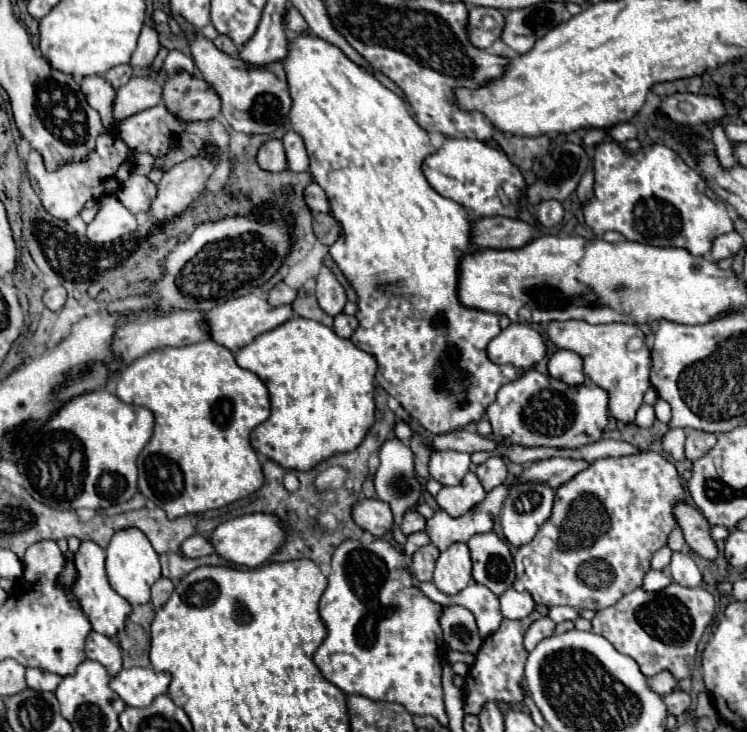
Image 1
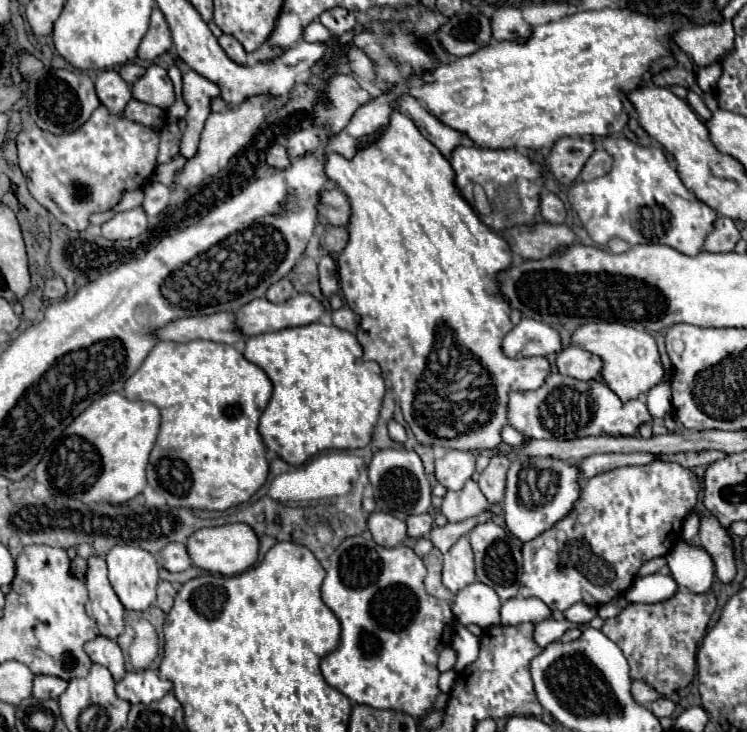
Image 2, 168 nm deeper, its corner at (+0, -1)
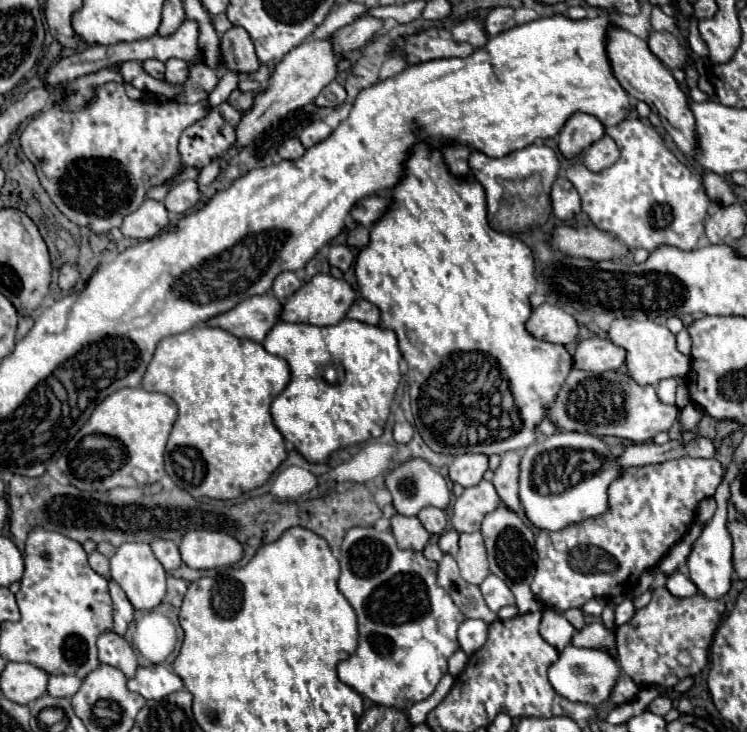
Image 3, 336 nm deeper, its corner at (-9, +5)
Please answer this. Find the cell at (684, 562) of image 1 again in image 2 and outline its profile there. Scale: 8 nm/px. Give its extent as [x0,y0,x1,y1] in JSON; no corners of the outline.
[666,540,714,594]

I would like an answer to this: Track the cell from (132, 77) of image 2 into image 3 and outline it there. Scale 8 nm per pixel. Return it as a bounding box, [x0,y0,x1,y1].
[143,60,165,78]

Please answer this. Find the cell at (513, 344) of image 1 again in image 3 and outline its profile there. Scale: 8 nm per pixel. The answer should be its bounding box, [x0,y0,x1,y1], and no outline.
[527,304,579,344]

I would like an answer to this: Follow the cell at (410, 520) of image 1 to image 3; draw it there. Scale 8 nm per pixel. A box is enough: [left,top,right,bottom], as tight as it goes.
[417,506,447,534]

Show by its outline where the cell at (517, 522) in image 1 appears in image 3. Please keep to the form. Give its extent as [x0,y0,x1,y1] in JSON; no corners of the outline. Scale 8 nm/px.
[519,432,621,530]

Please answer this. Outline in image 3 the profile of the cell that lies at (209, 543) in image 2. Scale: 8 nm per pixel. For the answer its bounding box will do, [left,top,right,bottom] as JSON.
[179,530,243,568]

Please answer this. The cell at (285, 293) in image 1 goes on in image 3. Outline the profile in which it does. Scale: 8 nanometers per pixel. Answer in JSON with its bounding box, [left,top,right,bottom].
[273,272,301,300]

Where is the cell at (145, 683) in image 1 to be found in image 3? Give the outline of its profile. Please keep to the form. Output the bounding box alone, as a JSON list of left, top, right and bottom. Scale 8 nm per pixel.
[127,664,183,700]

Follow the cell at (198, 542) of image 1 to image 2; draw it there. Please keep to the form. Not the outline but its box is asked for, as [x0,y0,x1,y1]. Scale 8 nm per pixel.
[160,542,192,572]

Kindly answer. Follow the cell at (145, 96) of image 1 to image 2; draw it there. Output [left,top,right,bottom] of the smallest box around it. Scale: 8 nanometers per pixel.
[132,64,174,108]

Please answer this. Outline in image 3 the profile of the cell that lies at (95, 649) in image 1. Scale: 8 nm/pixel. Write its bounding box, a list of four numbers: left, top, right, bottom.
[97,632,137,678]

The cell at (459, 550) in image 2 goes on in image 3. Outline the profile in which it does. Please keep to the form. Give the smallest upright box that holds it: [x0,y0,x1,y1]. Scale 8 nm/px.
[455,532,489,584]

